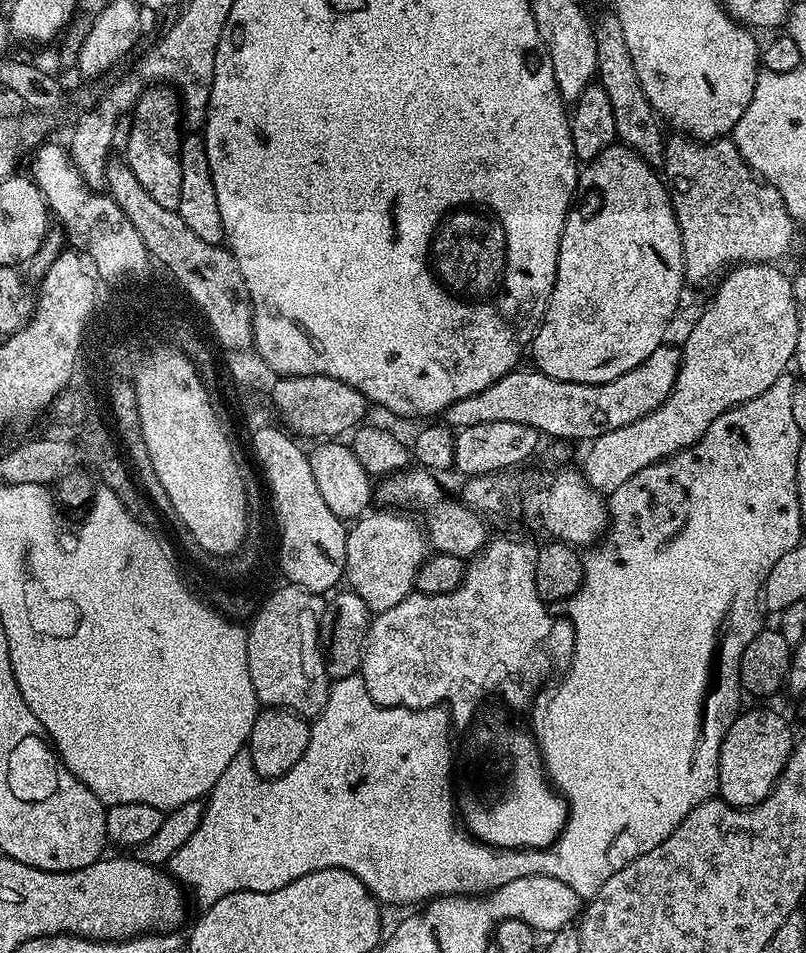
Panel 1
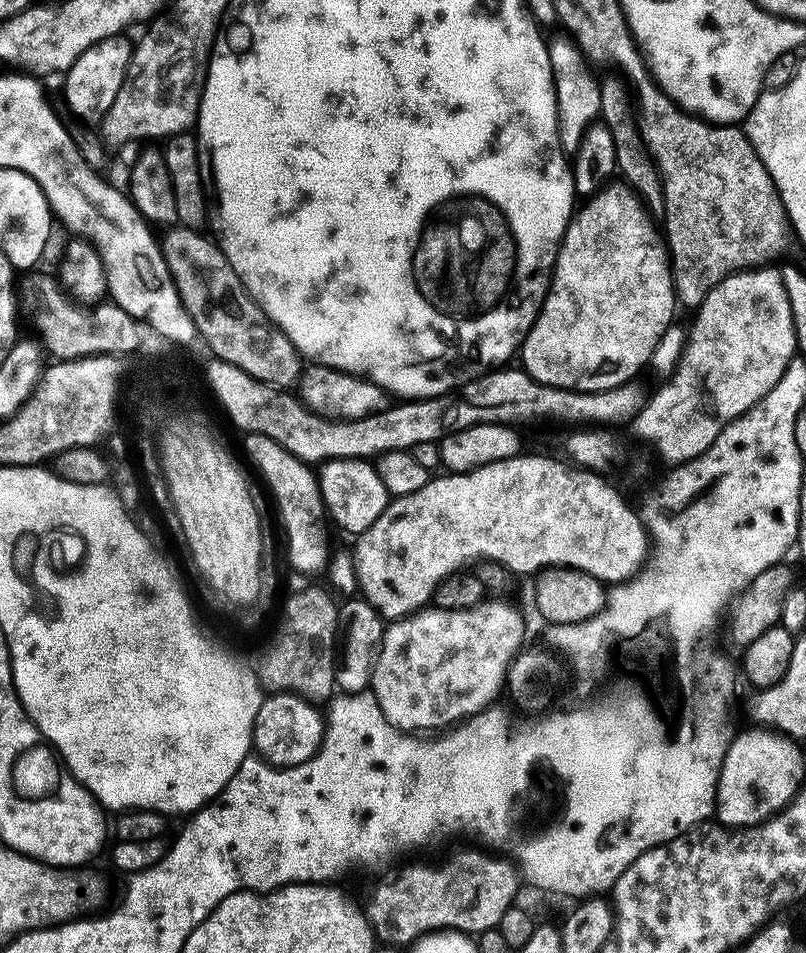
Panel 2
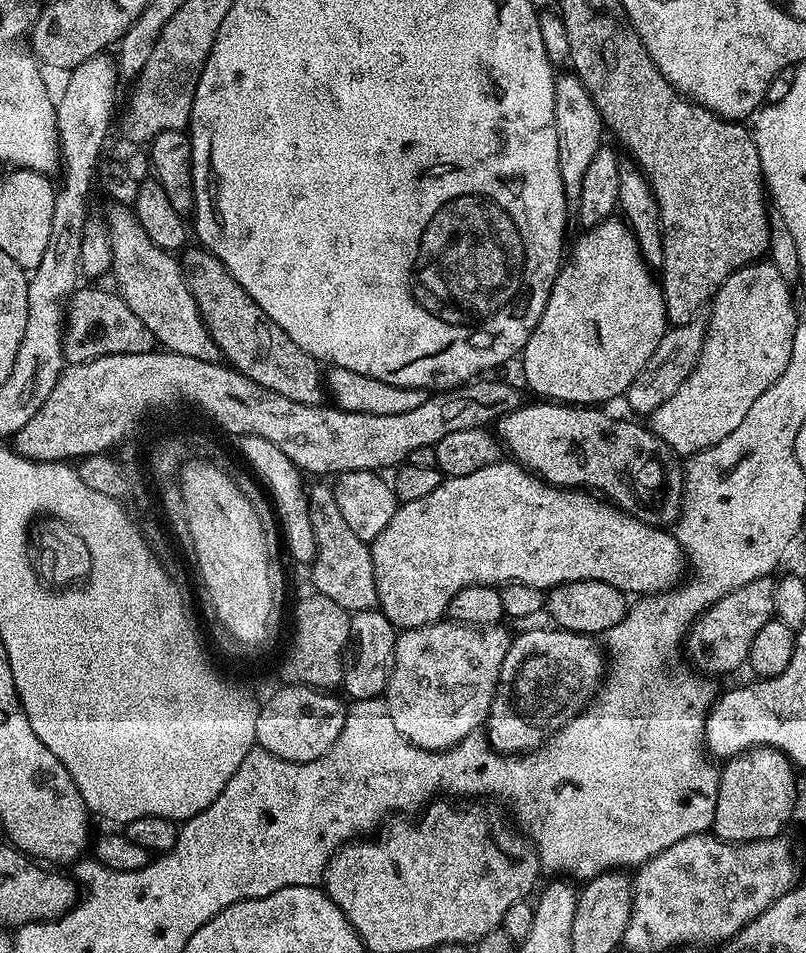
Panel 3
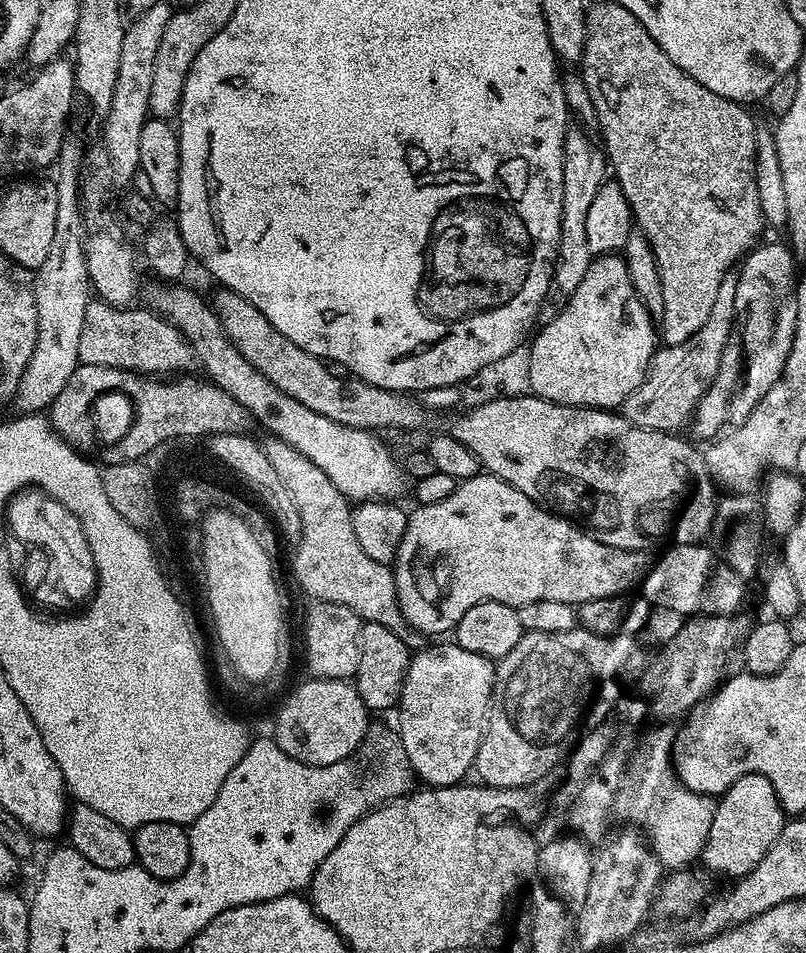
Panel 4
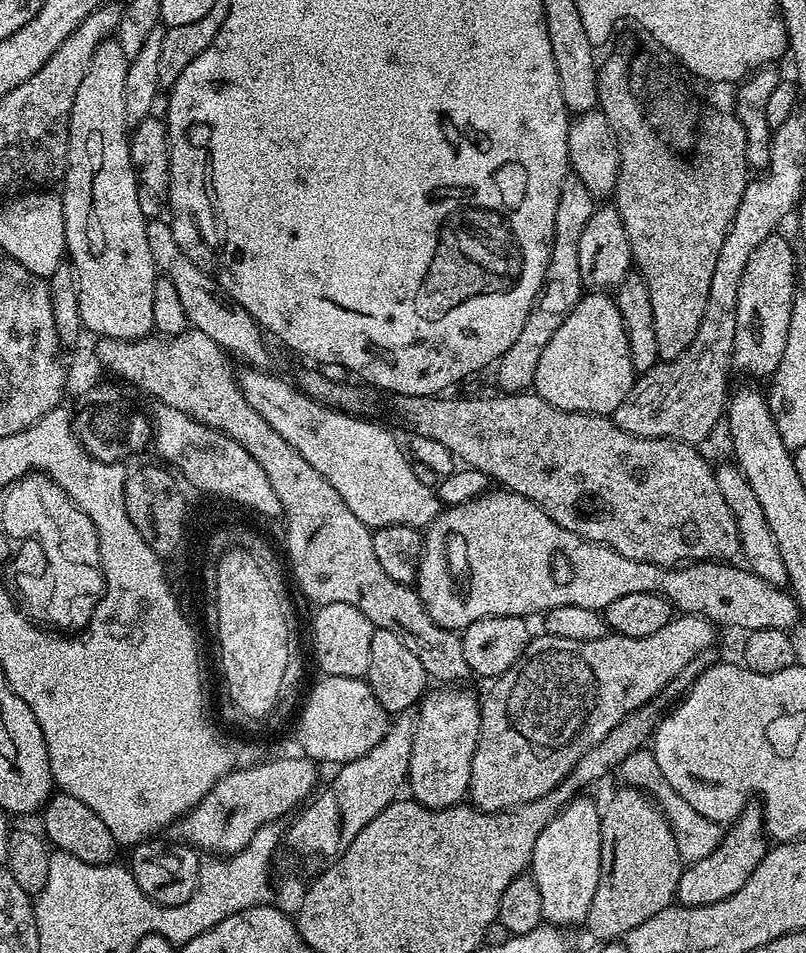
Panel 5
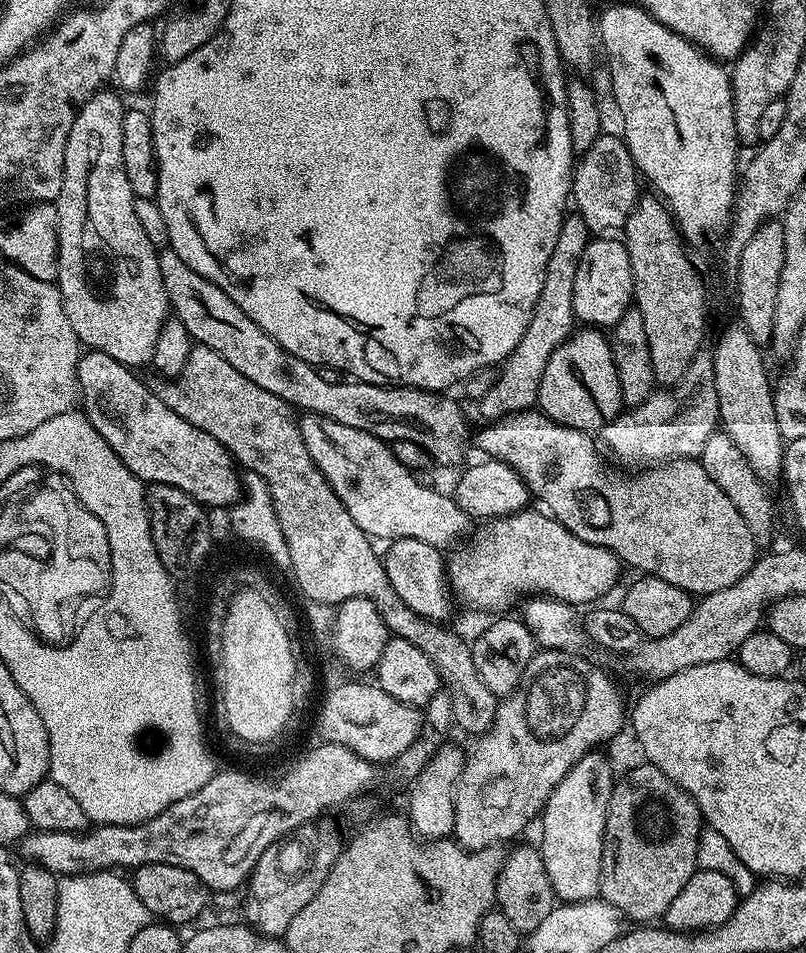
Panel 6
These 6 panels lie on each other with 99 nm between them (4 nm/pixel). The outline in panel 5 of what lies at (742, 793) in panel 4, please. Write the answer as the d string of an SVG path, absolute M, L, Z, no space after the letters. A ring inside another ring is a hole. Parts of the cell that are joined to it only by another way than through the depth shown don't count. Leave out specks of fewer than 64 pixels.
M750 802L741 810L740 817L732 821L725 831L718 850L714 850L714 854L707 858L702 858L702 862L694 862L681 871L676 887L676 900L689 908L710 906L714 902L722 902L722 898L730 898L730 894L742 890L746 878L754 874L754 866L762 862L769 847L770 840L764 830L763 807L759 803Z

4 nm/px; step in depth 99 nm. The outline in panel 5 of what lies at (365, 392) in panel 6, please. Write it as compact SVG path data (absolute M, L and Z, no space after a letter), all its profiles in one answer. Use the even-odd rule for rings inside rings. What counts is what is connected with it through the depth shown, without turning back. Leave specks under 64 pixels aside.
M149 219L146 226L146 242L150 242L150 254L154 254L157 273L174 282L174 290L182 307L186 309L186 318L191 327L197 328L206 338L214 338L218 346L229 357L244 360L245 365L267 369L268 344L265 333L256 320L241 306L229 298L228 292L208 272L203 272L197 264L190 262L174 238L174 230L167 219Z

